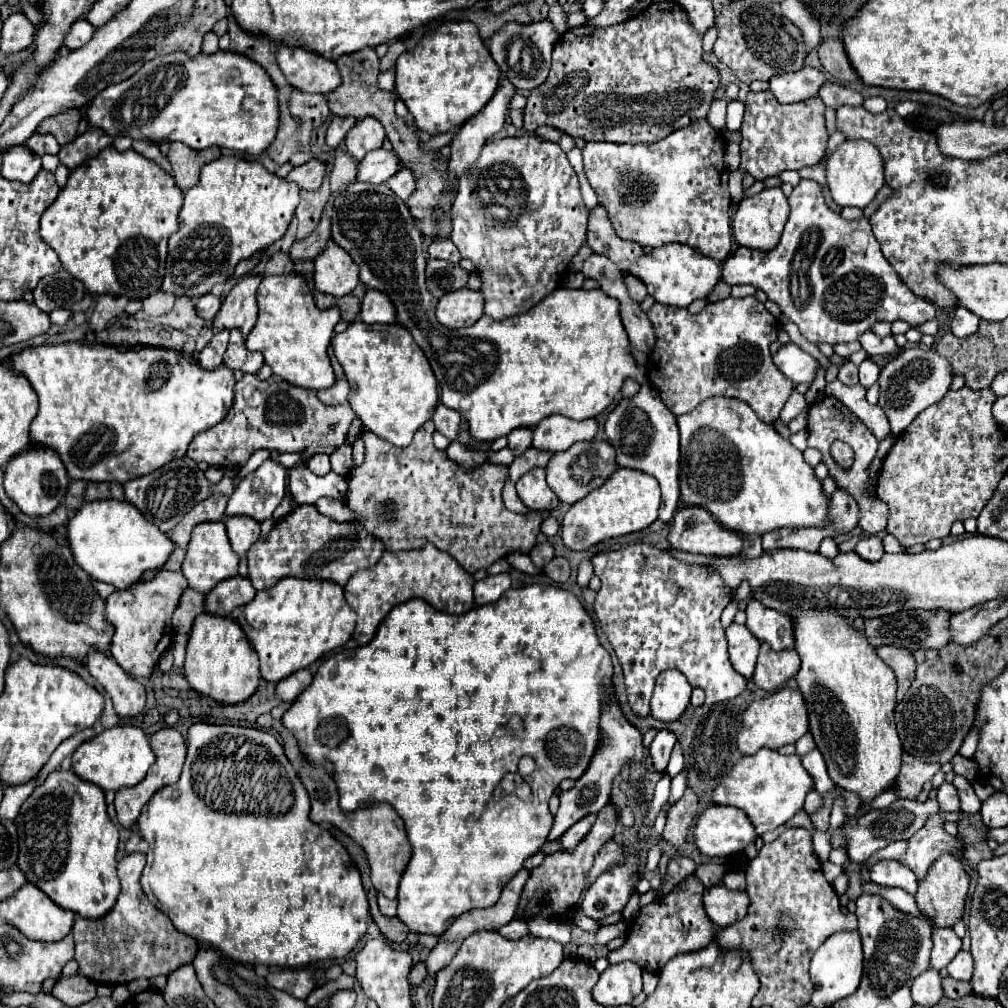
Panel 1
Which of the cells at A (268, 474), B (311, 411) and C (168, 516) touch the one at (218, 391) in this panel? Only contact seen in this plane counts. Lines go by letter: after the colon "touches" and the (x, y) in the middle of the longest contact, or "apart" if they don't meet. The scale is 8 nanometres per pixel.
A: apart
B: touches (217, 423)
C: touches (153, 469)

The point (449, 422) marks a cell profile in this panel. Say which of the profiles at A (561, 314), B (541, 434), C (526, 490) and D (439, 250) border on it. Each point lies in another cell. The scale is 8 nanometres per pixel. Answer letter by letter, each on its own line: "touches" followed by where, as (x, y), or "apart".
A: touches (451, 408)
B: apart
C: apart
D: apart

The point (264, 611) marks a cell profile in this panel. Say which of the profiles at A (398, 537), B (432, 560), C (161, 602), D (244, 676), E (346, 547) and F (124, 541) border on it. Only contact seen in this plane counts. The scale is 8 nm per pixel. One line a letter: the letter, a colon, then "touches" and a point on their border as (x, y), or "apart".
A: apart
B: touches (352, 609)
C: apart
D: touches (250, 647)
E: touches (303, 580)
F: apart

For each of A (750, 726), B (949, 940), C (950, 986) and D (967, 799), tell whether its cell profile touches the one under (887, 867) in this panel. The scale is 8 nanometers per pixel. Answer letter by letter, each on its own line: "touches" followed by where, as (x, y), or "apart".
A: apart
B: apart
C: apart
D: apart

